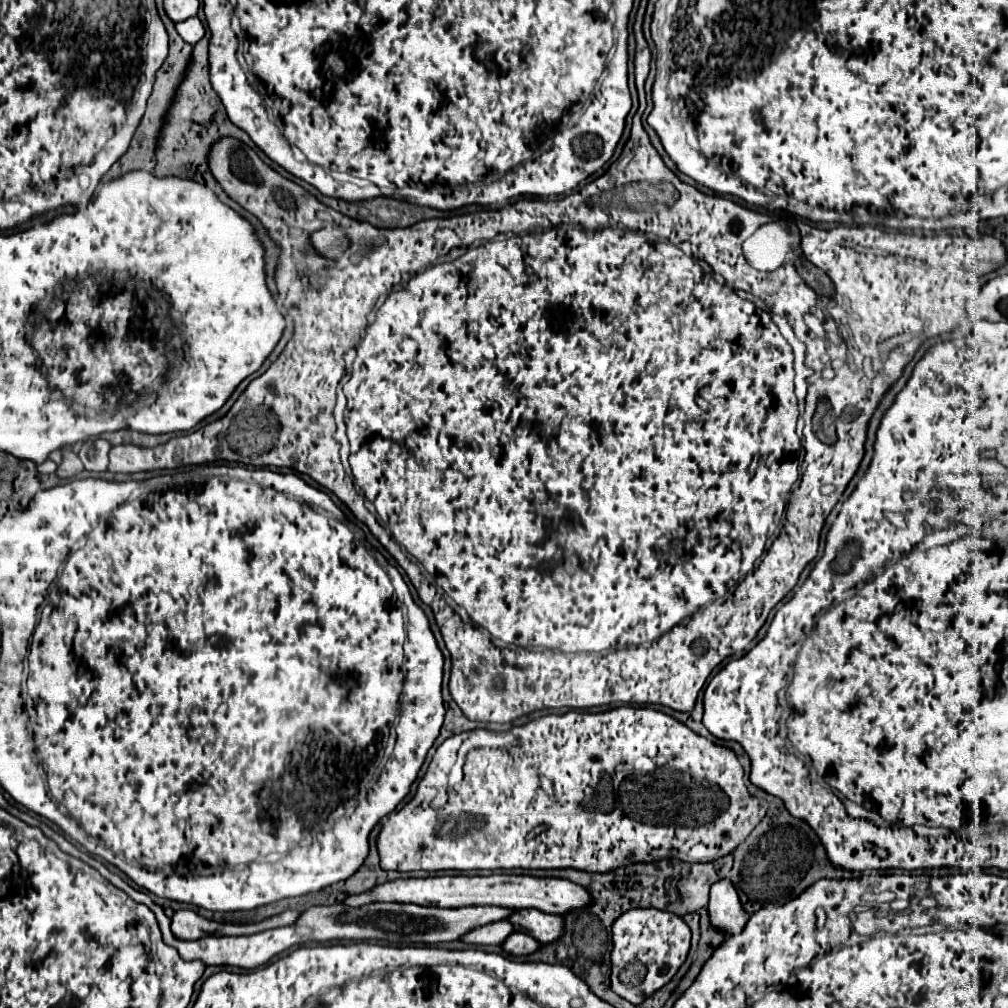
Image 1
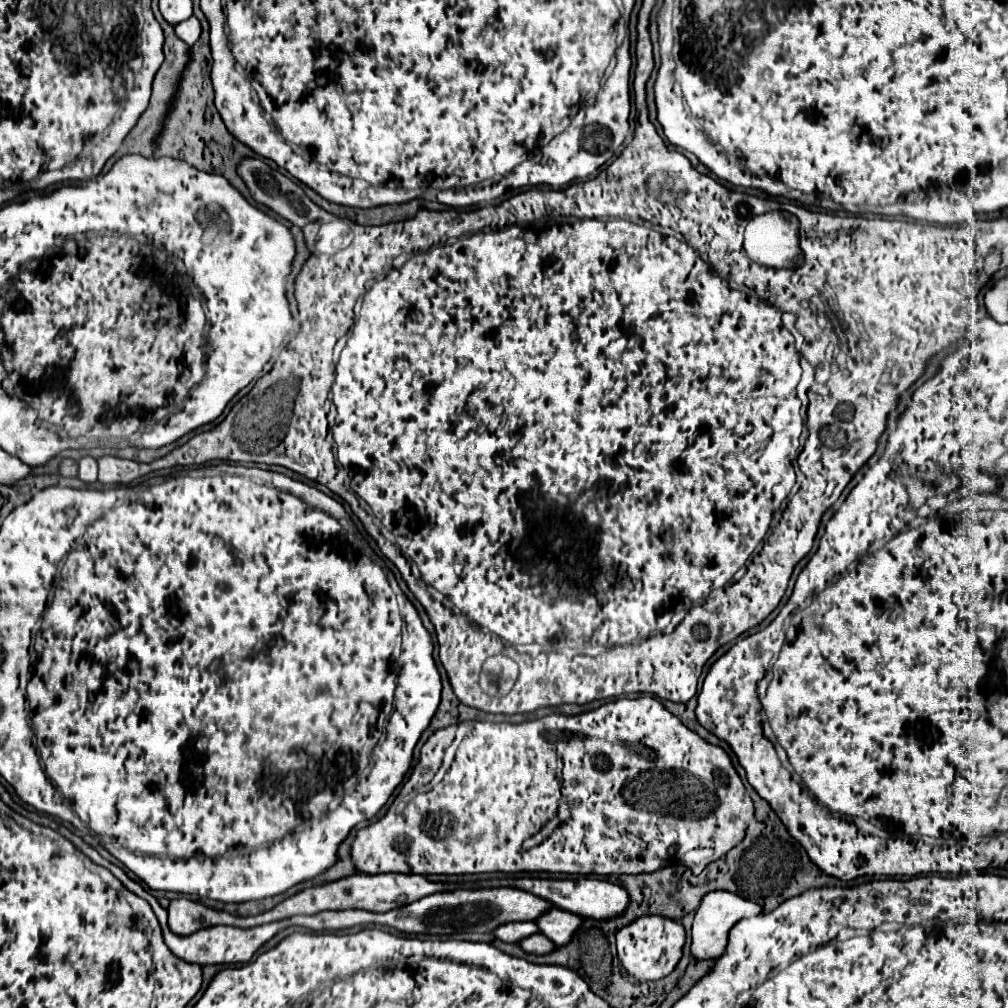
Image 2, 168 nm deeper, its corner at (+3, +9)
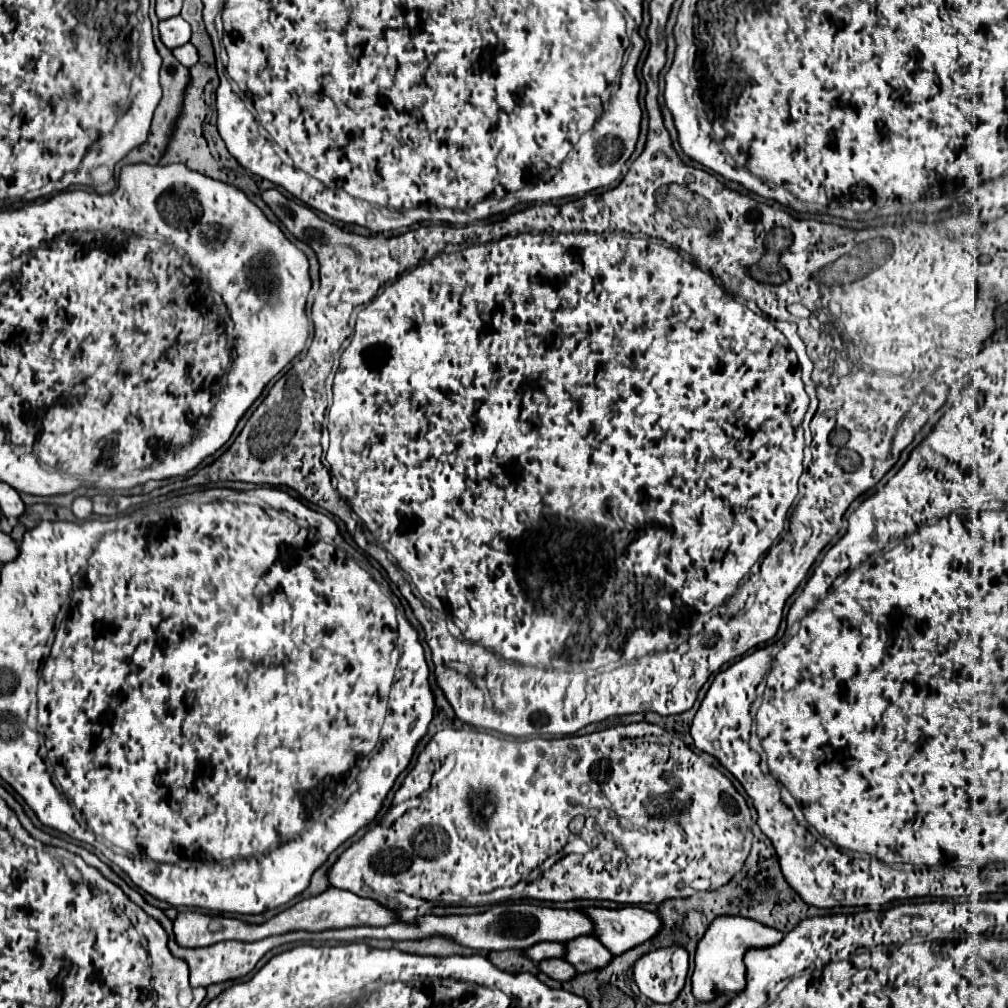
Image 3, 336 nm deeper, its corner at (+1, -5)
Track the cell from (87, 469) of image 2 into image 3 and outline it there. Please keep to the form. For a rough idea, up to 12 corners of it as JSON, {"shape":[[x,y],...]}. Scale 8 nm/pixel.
{"shape":[[85,496],[73,502],[77,520],[91,516],[91,500]]}

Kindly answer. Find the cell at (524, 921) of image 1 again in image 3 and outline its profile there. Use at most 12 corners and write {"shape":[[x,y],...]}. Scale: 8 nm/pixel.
{"shape":[[595,936],[567,942],[579,974],[609,966],[613,954]]}

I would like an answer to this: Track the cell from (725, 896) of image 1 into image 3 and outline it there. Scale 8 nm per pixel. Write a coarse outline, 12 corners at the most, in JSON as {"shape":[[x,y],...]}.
{"shape":[[717,918],[695,954],[693,996],[745,990],[743,956],[785,934]]}

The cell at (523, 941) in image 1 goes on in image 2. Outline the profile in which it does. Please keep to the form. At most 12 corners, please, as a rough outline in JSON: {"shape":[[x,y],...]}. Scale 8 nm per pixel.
{"shape":[[539,932],[519,940],[529,954],[547,954],[555,948]]}

